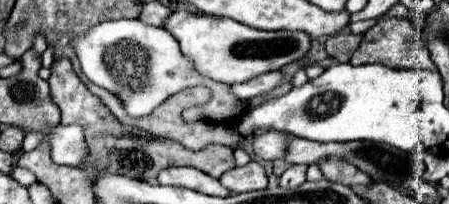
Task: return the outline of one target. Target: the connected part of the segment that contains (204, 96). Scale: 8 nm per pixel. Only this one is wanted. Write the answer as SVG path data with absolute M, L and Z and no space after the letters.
M90 84L88 86L96 96L100 96L100 100L110 108L110 112L122 122L122 124L128 124L128 126L136 126L136 128L144 128L148 132L154 132L156 136L162 136L162 138L170 138L170 140L176 140L180 144L184 144L186 148L190 150L200 150L202 146L208 146L212 142L216 144L226 144L230 148L236 148L238 142L240 142L240 134L236 134L236 130L232 130L230 126L226 124L208 124L208 122L186 122L182 118L182 110L184 108L190 108L190 106L196 106L196 104L204 104L210 100L210 90L208 88L188 88L188 90L182 90L178 94L174 94L170 100L162 102L152 114L144 116L144 118L132 118L128 116L128 112L124 110L124 102L120 102L120 98L116 98L114 94L108 94L104 88L98 88L96 84Z

